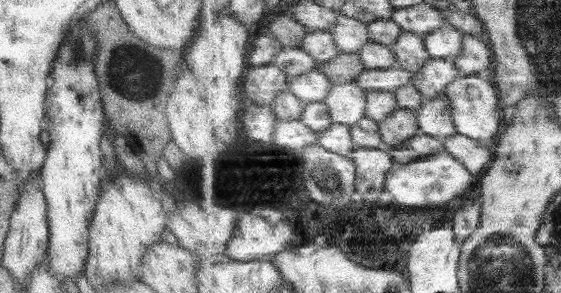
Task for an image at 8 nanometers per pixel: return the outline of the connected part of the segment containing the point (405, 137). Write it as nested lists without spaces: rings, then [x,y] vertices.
[[[411,109],[396,110],[387,120],[379,122],[382,135],[390,147],[399,147],[421,133],[419,111]]]

